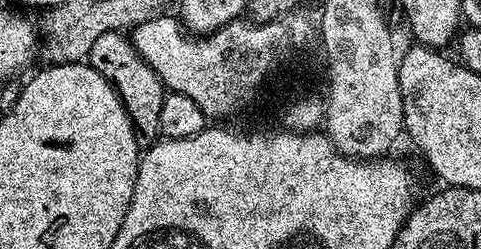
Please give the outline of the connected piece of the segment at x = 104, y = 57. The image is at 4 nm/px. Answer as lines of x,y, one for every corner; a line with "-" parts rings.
104,32
104,36
92,44
88,65
96,68
96,72
100,72
100,76
112,84
135,131
143,139
157,139
160,135
160,108
168,91
162,85
160,76
156,76
154,69
134,51
131,39
122,32

